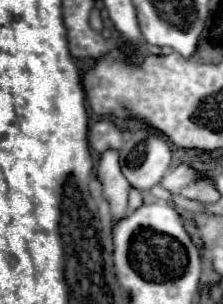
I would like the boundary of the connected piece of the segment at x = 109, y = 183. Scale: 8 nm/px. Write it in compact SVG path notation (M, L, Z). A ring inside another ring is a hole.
M109 150L101 156L97 178L103 184L103 198L109 202L111 218L117 222L119 218L125 218L127 214L127 196L129 196L129 182L121 174L119 168L119 152Z

